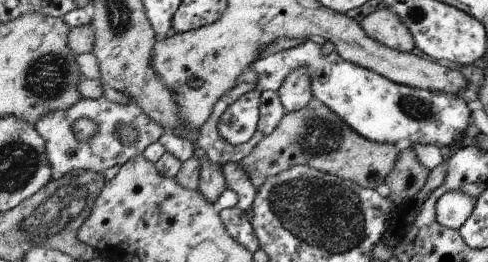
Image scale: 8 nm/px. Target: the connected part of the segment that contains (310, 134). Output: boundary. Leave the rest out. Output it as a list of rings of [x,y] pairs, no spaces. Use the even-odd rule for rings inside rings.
[[[312,98],[307,106],[295,112],[285,113],[277,128],[269,136],[264,136],[238,165],[243,168],[243,172],[247,172],[255,190],[259,190],[267,178],[281,174],[283,170],[295,165],[310,166],[354,182],[363,188],[382,190],[387,174],[397,162],[401,147],[396,144],[373,142],[359,136],[328,106]]]

